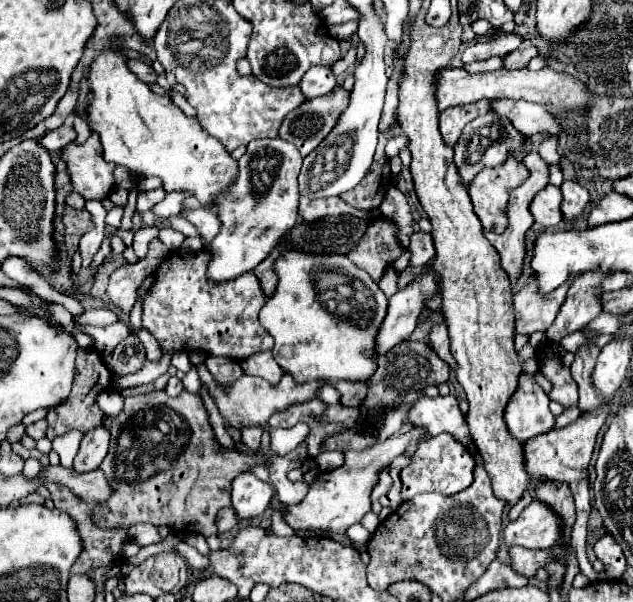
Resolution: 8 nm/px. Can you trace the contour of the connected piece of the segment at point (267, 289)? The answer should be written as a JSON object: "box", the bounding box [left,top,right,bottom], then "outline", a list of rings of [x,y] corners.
{"box":[252,249,280,297],"outline":[[[274,249],[262,263],[258,263],[258,265],[254,267],[254,271],[252,271],[252,273],[258,277],[260,287],[262,287],[262,291],[264,291],[266,297],[272,297],[272,293],[274,293],[274,289],[276,289],[276,283],[278,283],[278,277],[276,277],[276,273],[274,273],[274,269],[272,269],[278,253],[280,253],[280,251]]]}

